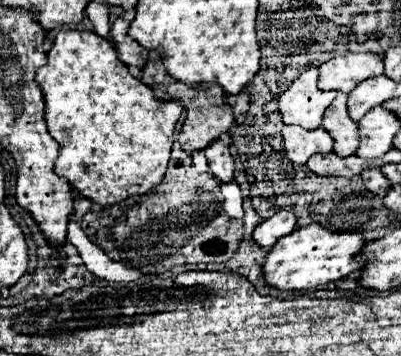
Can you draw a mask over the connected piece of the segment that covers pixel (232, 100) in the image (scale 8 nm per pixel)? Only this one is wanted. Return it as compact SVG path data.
M241 91L237 95L227 95L225 101L227 101L227 105L231 105L231 109L235 113L235 123L241 125L247 117L247 111L249 111L249 93Z

